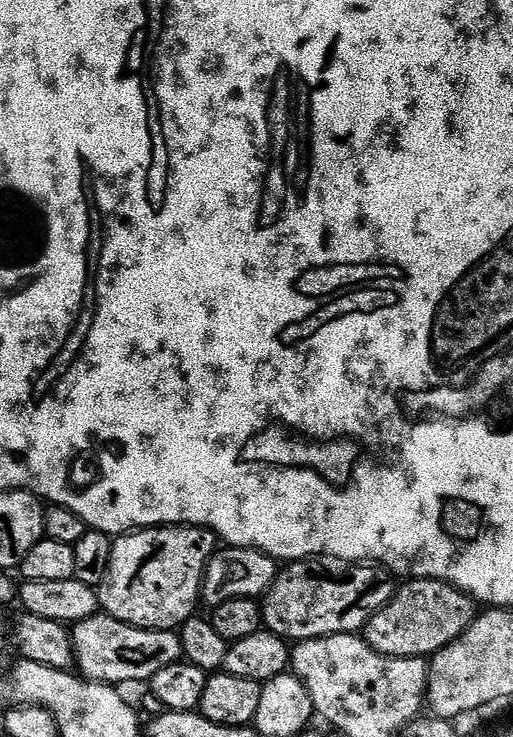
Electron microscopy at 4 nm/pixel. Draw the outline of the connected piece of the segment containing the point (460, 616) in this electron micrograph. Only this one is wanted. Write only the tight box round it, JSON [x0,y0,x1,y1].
[362,579,478,658]

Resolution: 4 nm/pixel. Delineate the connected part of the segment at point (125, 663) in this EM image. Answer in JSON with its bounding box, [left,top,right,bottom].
[70,614,181,686]

